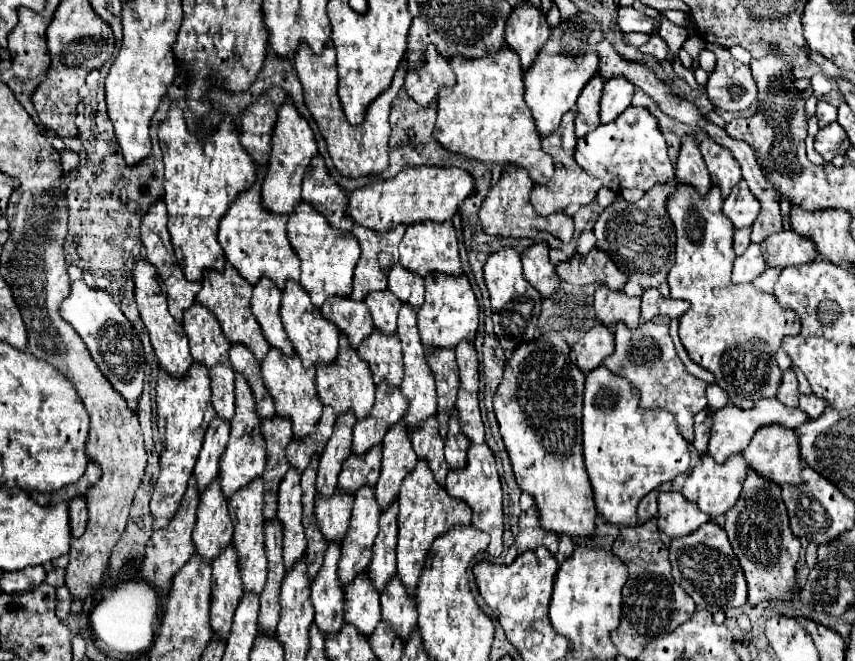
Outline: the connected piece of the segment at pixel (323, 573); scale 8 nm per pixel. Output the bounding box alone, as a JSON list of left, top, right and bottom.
[311,542,345,632]

